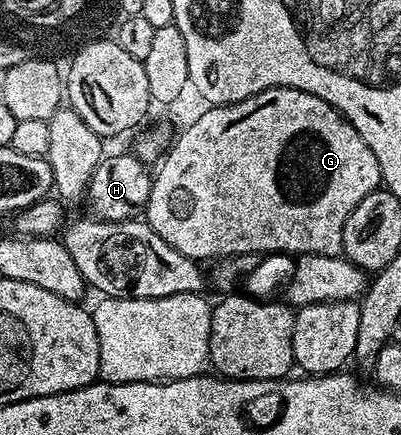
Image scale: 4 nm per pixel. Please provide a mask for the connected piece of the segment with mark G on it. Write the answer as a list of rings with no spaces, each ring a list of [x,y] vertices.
[[[268,88],[259,94],[255,94],[251,98],[243,98],[234,104],[209,106],[204,110],[206,112],[203,113],[194,124],[189,124],[182,130],[181,137],[179,137],[178,140],[176,137],[176,139],[170,143],[163,159],[160,161],[159,167],[156,169],[158,172],[155,172],[153,176],[151,194],[143,209],[144,219],[152,226],[153,232],[159,234],[159,238],[163,238],[163,242],[167,242],[167,246],[175,246],[175,250],[179,250],[179,254],[183,254],[187,258],[198,262],[212,262],[223,256],[248,256],[250,254],[268,254],[271,252],[287,252],[296,254],[297,256],[306,256],[307,254],[323,254],[324,256],[342,255],[341,239],[343,238],[343,226],[347,226],[347,218],[351,214],[351,210],[355,210],[355,206],[359,206],[359,202],[363,202],[363,198],[367,198],[367,194],[376,192],[378,188],[382,187],[379,162],[375,158],[375,154],[371,154],[371,146],[367,146],[367,142],[363,142],[363,138],[359,138],[359,130],[355,130],[355,126],[351,126],[349,121],[346,120],[341,113],[333,109],[331,105],[327,102],[323,102],[323,98],[319,98],[315,94],[307,94],[298,88]]]

